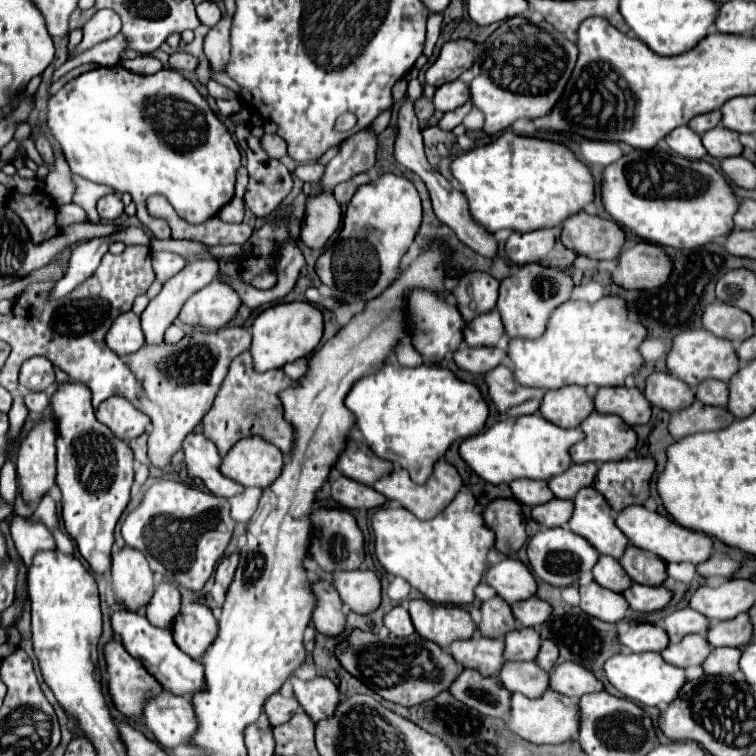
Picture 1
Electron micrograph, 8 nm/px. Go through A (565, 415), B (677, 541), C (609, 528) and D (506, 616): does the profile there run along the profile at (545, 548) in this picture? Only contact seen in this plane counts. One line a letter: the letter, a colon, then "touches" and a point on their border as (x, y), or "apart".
A: apart
B: apart
C: touches (585, 538)
D: apart

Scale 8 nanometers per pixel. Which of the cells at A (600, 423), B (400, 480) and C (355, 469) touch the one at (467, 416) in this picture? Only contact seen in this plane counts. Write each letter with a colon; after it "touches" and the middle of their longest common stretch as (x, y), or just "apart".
A: apart
B: touches (413, 479)
C: touches (378, 455)

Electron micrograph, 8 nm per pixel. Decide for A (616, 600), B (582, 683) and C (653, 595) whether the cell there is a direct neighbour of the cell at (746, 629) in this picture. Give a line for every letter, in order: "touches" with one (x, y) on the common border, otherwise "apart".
A: apart
B: apart
C: apart

